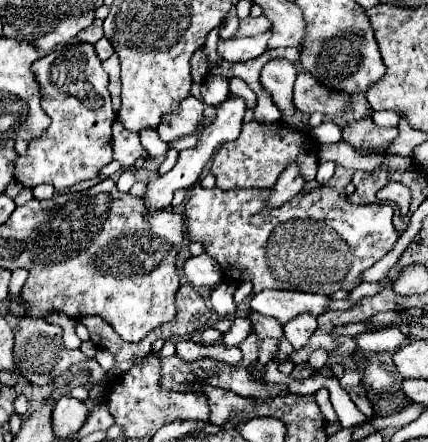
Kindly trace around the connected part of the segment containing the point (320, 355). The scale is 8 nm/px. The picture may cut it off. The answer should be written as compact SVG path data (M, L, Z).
M320 348L312 352L308 363L312 369L319 370L326 365L327 360L328 353L324 349Z

